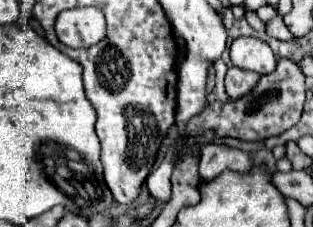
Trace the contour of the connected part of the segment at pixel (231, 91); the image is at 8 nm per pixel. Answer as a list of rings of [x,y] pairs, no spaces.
[[[230,66],[226,72],[226,94],[228,94],[228,98],[236,100],[236,98],[248,94],[250,88],[256,86],[258,78],[260,76],[256,72],[248,72],[248,70]]]

